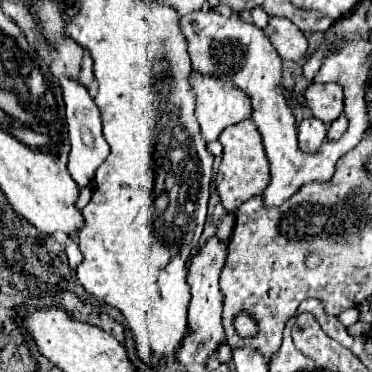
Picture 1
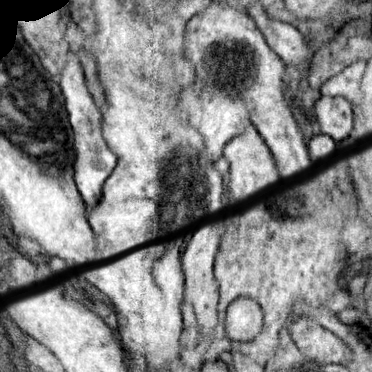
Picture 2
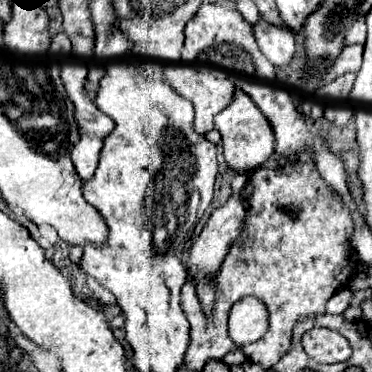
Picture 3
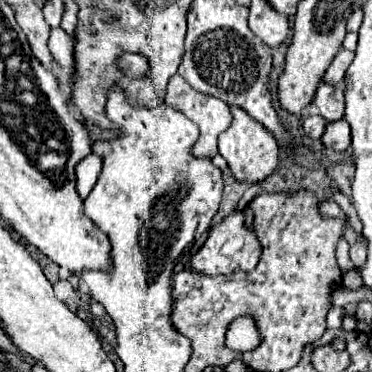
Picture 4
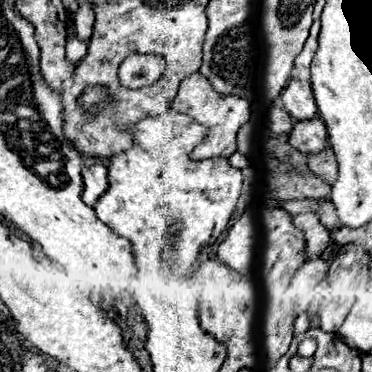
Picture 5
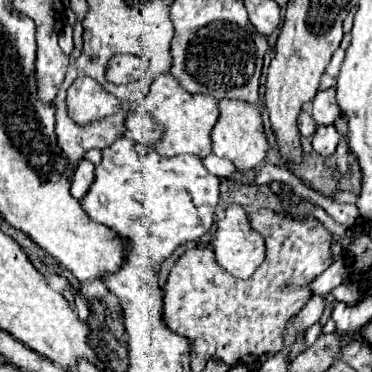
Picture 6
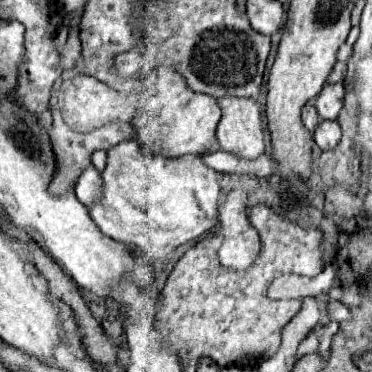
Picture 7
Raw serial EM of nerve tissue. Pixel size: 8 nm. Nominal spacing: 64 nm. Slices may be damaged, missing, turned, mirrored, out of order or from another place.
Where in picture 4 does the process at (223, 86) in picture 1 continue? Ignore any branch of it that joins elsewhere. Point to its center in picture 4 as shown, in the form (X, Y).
(211, 115)

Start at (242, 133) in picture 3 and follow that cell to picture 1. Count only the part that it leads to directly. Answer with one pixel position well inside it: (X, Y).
(244, 173)

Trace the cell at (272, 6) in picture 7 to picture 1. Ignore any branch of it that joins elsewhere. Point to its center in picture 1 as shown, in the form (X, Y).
(291, 43)

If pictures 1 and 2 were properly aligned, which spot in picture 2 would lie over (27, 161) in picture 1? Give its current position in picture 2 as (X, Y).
(32, 169)

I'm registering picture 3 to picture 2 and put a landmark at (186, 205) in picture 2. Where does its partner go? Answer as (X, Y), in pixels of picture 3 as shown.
(179, 171)

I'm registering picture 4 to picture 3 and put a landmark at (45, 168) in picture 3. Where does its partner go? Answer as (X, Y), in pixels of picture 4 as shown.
(46, 184)

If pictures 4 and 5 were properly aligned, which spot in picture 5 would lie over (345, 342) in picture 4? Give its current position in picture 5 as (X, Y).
(315, 343)

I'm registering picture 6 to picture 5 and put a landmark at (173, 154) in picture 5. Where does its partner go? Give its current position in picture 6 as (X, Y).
(151, 149)

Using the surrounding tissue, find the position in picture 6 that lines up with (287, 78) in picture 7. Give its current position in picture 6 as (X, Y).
(282, 80)

